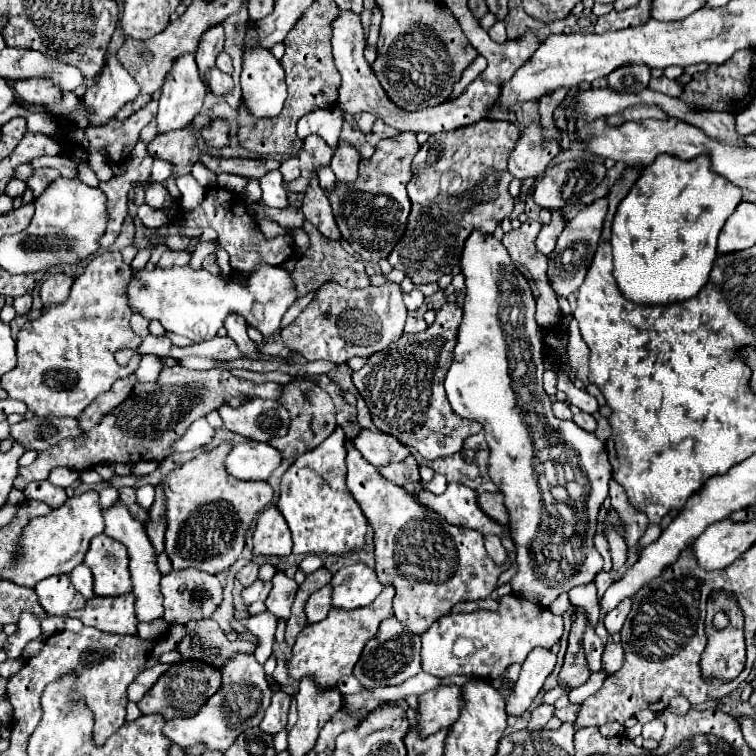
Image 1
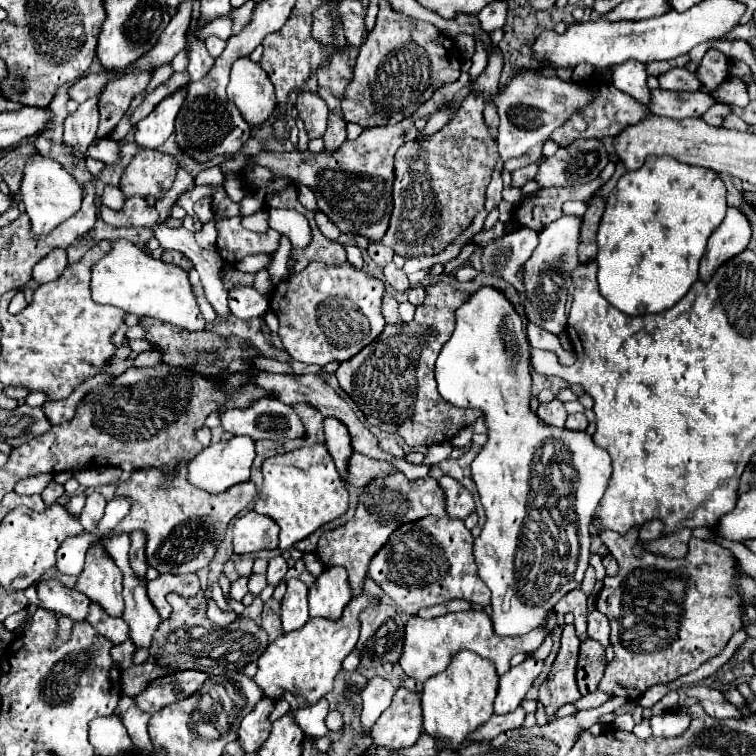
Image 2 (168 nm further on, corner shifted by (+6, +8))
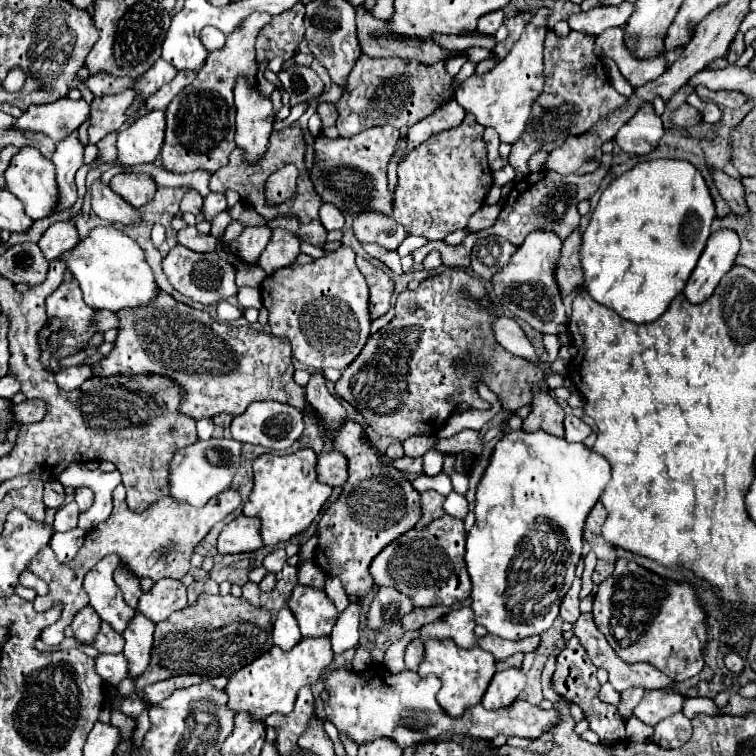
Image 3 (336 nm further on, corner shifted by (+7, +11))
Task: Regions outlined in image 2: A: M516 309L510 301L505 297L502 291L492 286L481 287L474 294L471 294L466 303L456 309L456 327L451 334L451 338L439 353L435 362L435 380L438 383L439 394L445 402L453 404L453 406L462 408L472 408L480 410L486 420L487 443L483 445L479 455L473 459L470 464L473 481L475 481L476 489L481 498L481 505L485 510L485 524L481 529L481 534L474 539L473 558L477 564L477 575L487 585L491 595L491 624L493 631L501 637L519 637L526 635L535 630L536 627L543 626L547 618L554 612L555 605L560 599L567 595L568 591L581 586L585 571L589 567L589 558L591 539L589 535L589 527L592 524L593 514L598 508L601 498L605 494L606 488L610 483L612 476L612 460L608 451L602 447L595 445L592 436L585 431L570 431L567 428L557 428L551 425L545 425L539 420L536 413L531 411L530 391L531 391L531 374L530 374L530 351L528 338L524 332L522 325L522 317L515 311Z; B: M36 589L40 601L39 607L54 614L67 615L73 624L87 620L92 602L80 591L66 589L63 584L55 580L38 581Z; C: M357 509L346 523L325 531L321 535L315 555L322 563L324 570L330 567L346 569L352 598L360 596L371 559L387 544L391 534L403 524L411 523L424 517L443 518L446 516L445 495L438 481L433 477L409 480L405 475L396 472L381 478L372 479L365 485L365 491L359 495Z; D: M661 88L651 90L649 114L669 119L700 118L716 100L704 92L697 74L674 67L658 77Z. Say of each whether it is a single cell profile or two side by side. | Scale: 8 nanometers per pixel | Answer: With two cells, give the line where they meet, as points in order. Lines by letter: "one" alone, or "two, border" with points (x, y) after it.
A: one
B: one
C: one
D: two, border (661, 88), (666, 90), (703, 92)

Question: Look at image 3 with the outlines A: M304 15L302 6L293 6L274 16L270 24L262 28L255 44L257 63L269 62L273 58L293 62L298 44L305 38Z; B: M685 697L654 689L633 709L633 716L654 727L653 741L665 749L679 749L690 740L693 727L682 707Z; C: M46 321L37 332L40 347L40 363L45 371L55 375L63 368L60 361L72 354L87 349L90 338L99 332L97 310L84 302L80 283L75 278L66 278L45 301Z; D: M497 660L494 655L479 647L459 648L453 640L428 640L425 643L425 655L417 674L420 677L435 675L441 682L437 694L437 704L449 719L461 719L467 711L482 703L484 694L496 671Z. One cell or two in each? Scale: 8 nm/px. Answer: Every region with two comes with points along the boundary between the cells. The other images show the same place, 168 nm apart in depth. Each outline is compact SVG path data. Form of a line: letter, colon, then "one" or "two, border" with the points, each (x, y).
A: one
B: two, border (681, 711), (660, 719), (652, 726)
C: one
D: one

